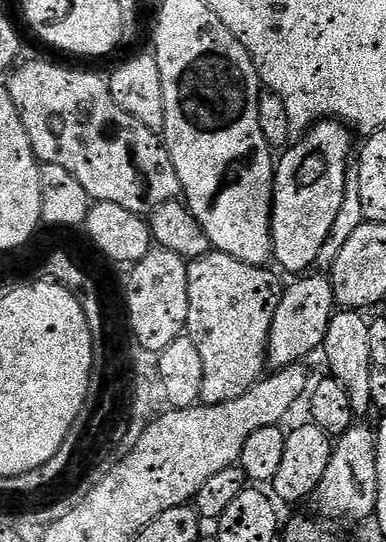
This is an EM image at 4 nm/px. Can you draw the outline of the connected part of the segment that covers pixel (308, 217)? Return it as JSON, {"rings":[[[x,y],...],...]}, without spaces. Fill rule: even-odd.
{"rings":[[[318,121],[313,124],[310,135],[310,147],[315,155],[310,155],[302,163],[306,180],[302,183],[302,171],[298,167],[279,166],[274,172],[274,208],[270,210],[270,241],[272,255],[286,271],[307,272],[316,259],[321,256],[322,246],[330,241],[332,225],[340,213],[340,205],[346,196],[346,154],[350,151],[350,135],[347,128],[338,121]]]}

